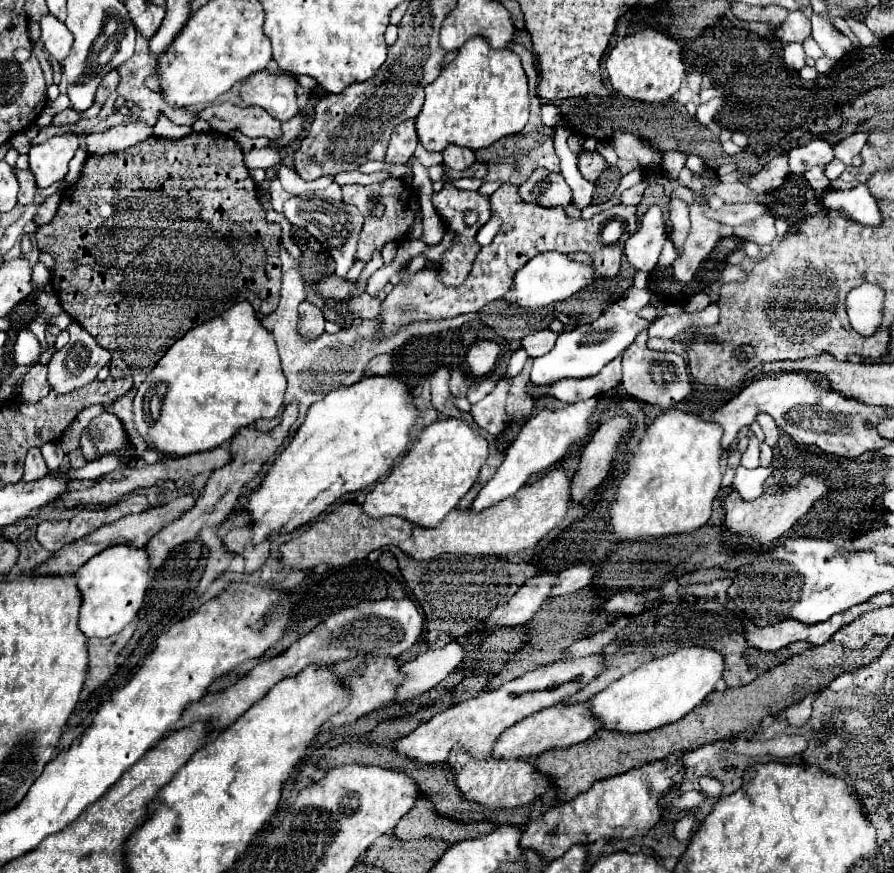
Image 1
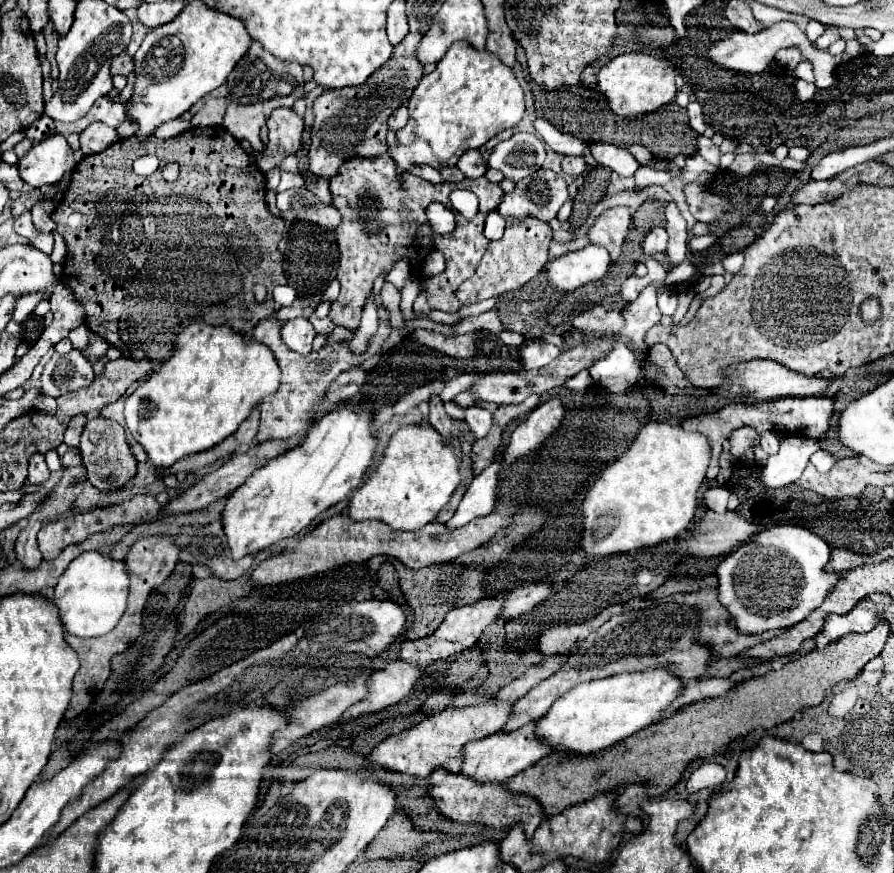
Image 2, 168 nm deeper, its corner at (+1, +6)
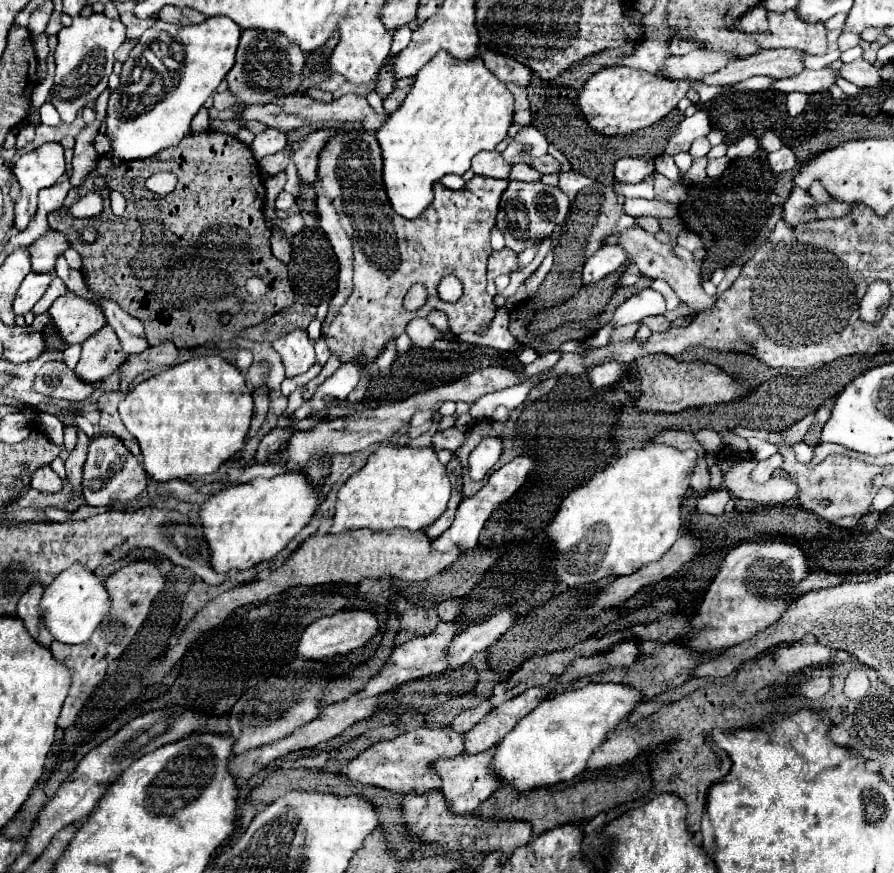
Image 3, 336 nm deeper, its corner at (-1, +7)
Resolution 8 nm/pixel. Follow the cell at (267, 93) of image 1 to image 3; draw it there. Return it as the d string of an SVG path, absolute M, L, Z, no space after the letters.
M258 28L242 30L240 46L236 52L236 64L226 76L228 90L236 98L236 102L244 108L264 106L264 104L280 104L280 100L288 94L294 94L302 82L306 56L296 48L296 44L288 44L284 36L278 32L260 32Z

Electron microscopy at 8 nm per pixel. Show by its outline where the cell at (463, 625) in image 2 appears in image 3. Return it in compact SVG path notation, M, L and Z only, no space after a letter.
M446 620L446 622L438 622L438 626L436 626L436 630L432 634L416 636L416 638L408 640L406 644L396 646L392 656L384 664L384 668L364 686L364 690L360 694L362 696L370 696L370 694L380 694L380 692L390 692L390 690L398 688L404 682L444 672L448 668L448 660L450 660L446 650L452 644L452 640L456 638L456 634L460 634L460 624L454 622L454 620Z

